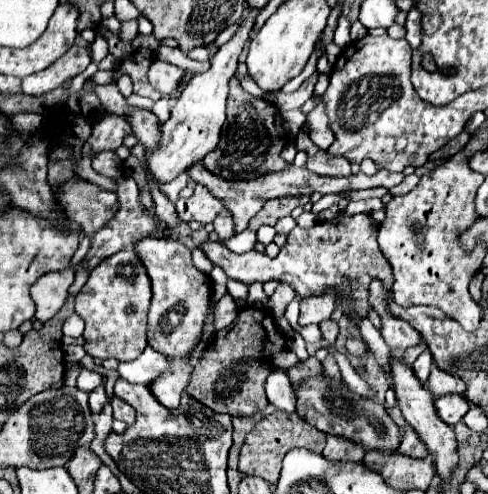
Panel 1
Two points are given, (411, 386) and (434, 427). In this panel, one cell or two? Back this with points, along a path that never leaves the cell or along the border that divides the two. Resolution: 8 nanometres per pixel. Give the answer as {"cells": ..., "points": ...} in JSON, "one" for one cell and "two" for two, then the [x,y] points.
{"cells":"one","points":[[423,411]]}

